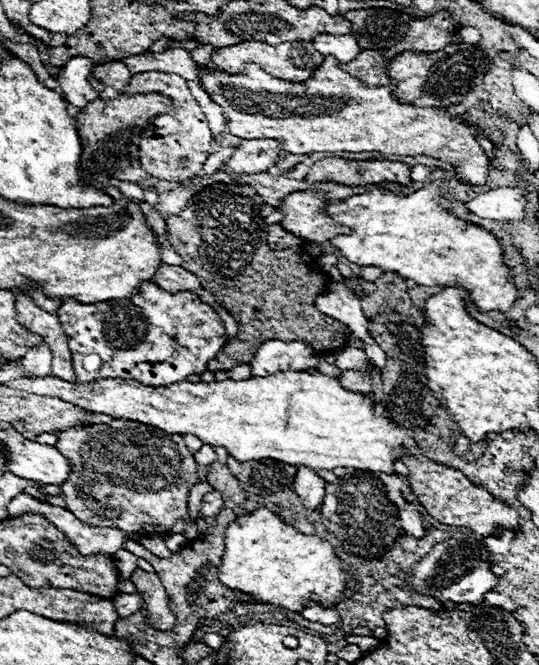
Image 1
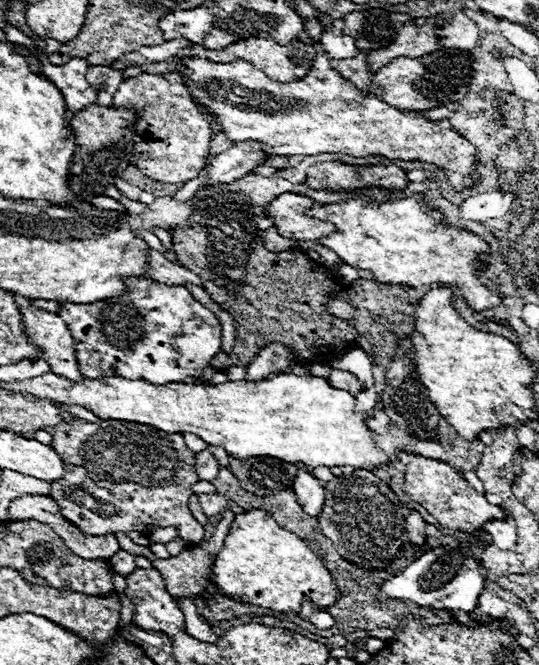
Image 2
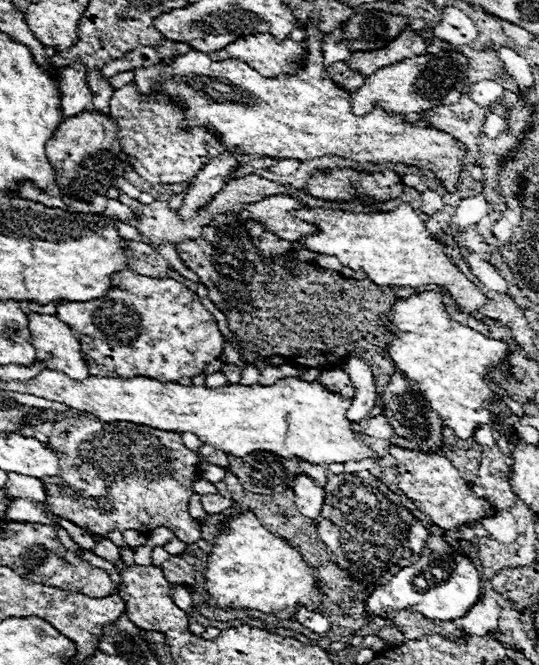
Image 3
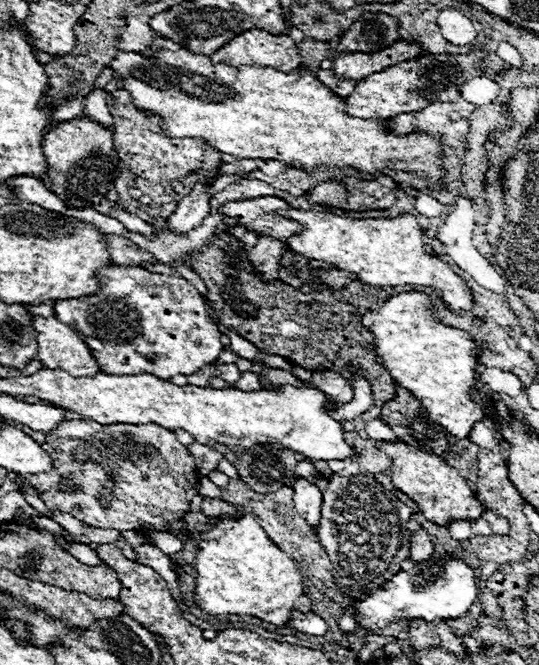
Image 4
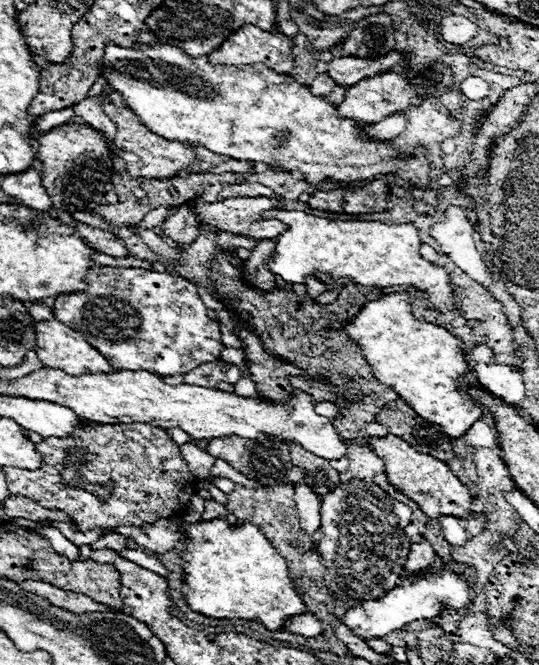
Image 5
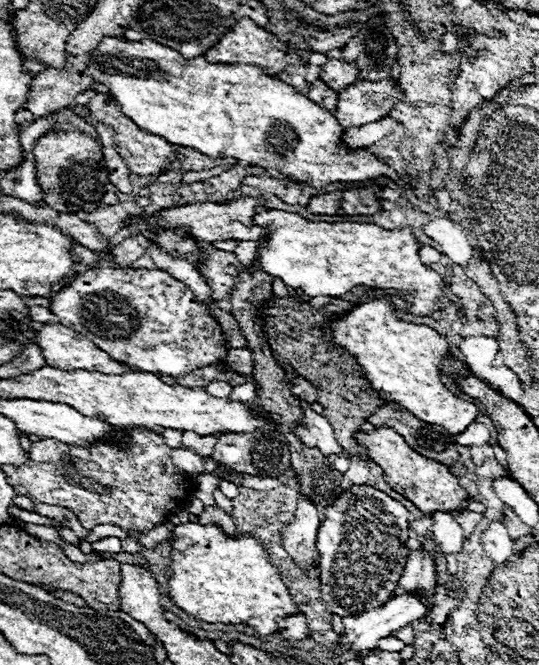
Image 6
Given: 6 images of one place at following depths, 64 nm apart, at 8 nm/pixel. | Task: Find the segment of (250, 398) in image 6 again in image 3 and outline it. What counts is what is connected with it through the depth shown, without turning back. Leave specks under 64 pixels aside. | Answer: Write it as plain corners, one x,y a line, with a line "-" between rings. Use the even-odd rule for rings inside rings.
246,366
246,368
242,370
242,380
240,380
240,384
252,386
252,384
258,384
258,378
260,378
260,368
256,368
256,366

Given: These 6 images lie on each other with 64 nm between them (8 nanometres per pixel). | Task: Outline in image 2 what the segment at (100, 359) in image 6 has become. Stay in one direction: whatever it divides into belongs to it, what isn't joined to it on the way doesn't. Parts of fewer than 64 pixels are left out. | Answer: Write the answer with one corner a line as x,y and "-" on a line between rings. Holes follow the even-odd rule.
34,306
20,308
22,326
26,334
40,348
40,354
50,364
54,374
62,374
62,378
70,378
72,382
80,382
80,370
76,362
76,352
72,346
72,334
66,324
58,318
58,314
38,310

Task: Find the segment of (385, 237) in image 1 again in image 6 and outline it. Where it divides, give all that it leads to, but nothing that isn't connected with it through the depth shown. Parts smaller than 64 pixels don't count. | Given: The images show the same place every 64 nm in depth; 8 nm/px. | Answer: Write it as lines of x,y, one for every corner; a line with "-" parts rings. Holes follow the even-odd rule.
262,210
252,222
270,226
270,236
260,240
258,246
260,264
286,286
302,288
308,296
340,296
360,284
378,290
394,288
400,294
410,294
412,314
424,316
442,310
438,298
444,294
444,280
422,264
418,240
410,228
386,230
378,224
360,222
310,222
296,212
284,210

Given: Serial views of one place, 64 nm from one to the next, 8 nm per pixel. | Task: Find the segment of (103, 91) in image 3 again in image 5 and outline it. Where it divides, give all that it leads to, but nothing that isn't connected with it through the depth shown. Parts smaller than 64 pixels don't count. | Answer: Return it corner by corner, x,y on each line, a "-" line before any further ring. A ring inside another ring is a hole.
96,96
94,98
84,98
80,104
74,104
74,110
76,110
76,116
82,118
82,122
86,122
86,124
94,126
96,130
104,132
106,138
108,138
108,142
110,142
110,150
114,150
112,140
114,140
114,134
116,134
116,126
104,114
98,98

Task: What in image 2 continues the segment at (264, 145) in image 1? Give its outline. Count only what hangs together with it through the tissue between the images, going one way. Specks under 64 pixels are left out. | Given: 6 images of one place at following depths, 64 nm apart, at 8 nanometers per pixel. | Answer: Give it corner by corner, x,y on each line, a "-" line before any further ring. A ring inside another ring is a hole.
238,142
214,158
208,182
230,182
242,178
246,174
252,174
268,158
270,154
266,154
258,142

